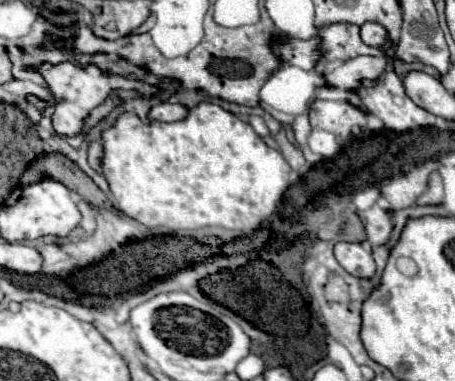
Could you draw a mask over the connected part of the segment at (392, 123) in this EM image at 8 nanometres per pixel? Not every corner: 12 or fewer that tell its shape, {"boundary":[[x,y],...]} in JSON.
{"boundary":[[391,65],[363,79],[363,109],[391,131],[427,127],[435,115],[403,93]]}

